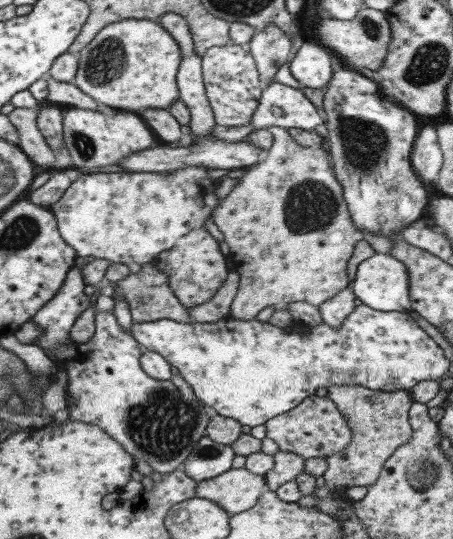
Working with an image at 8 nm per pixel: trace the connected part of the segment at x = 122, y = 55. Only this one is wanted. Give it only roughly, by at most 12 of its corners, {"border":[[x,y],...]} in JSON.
{"border":[[160,22],[108,24],[74,84],[140,114],[181,100],[183,52]]}

